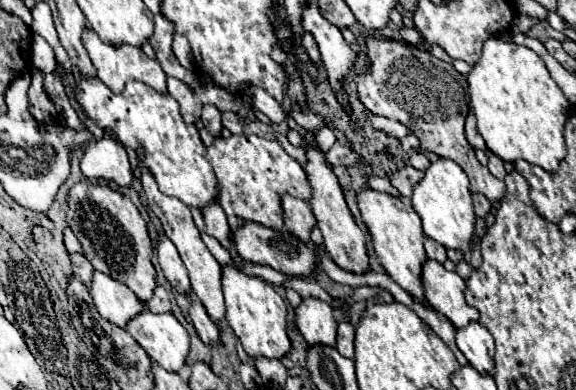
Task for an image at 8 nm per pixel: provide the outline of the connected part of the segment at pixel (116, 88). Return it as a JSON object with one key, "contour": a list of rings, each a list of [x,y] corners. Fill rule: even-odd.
{"contour":[[[85,28],[85,30],[83,30],[83,46],[85,46],[85,50],[87,50],[87,54],[89,54],[89,58],[91,58],[93,66],[95,66],[95,70],[97,70],[99,80],[105,82],[105,86],[107,86],[111,92],[115,92],[115,94],[123,92],[123,88],[125,88],[125,84],[127,84],[129,80],[141,80],[141,82],[145,82],[147,86],[151,86],[151,88],[155,88],[155,90],[159,90],[159,92],[165,92],[165,90],[167,90],[167,84],[165,84],[167,76],[165,76],[163,68],[159,66],[157,60],[145,56],[145,52],[143,52],[141,48],[131,46],[131,44],[121,44],[121,46],[107,44],[107,42],[103,42],[103,40],[97,36],[97,32],[91,30],[91,28]]]}

